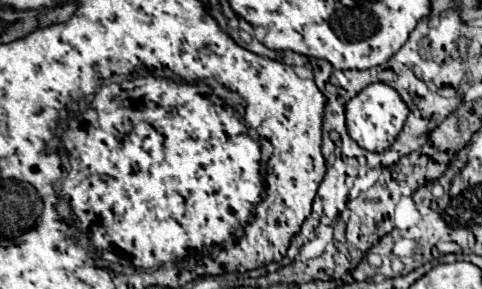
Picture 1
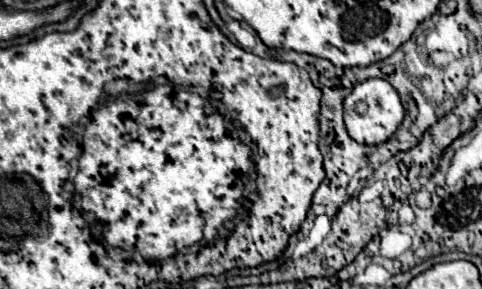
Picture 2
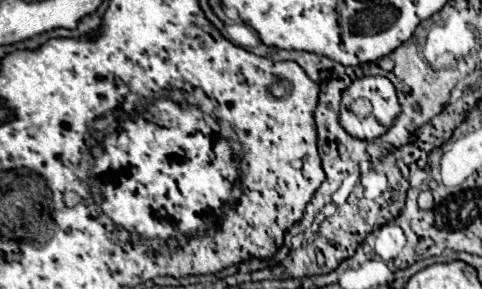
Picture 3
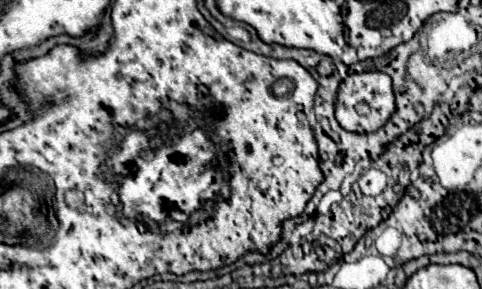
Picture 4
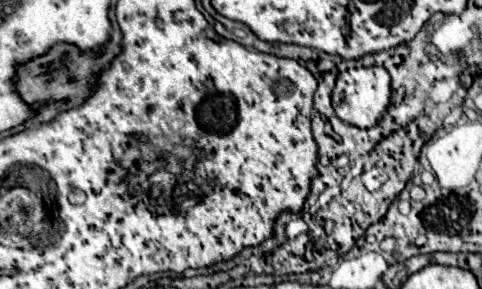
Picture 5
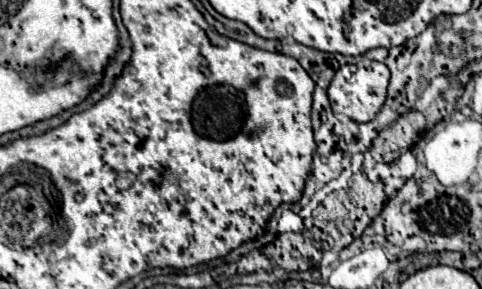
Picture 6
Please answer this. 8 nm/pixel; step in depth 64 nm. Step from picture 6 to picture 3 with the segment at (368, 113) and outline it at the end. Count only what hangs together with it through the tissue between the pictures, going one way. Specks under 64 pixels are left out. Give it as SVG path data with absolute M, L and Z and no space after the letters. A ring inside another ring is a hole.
M364 76L364 78L358 78L352 82L352 86L348 90L344 90L342 94L342 102L340 102L340 124L342 128L354 136L354 138L360 138L360 140L374 140L378 136L382 136L384 132L388 132L388 128L394 124L396 116L400 114L400 104L398 104L398 96L396 96L396 90L392 86L392 82L384 76ZM356 98L368 98L372 102L372 112L366 116L366 118L358 118L356 114L352 114L350 110L350 104L356 100Z

